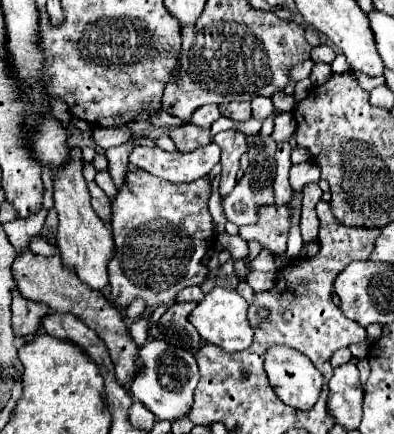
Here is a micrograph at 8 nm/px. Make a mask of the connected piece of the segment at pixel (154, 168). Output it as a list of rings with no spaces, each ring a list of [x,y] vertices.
[[[214,142],[196,148],[192,152],[180,152],[180,150],[166,152],[158,146],[156,148],[136,146],[130,152],[130,162],[154,176],[162,176],[168,182],[180,184],[180,182],[194,182],[206,176],[220,162],[220,150]]]

